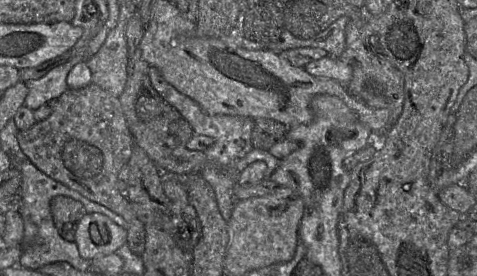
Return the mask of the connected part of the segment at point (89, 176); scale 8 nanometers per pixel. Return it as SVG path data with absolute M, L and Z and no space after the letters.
M93 83L77 90L68 89L56 100L51 115L35 123L30 129L19 131L17 140L26 159L41 172L78 192L89 201L121 216L127 223L127 245L134 254L141 257L145 249L144 224L137 218L132 204L116 187L117 175L122 167L127 165L134 146L134 139L128 129L118 97Z

